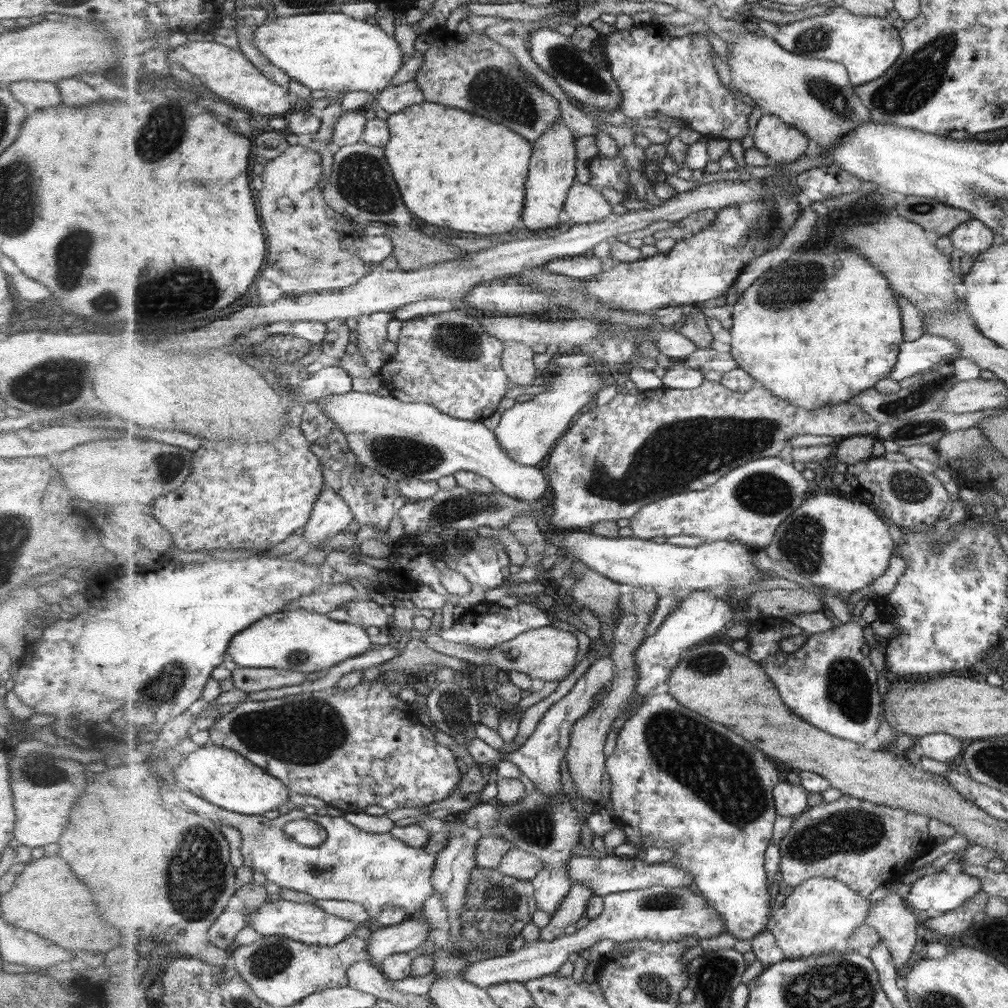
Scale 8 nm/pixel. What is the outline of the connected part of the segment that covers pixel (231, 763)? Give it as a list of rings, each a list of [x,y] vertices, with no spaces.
[[[207,743],[175,765],[172,780],[201,798],[231,812],[244,815],[259,815],[277,810],[293,794],[279,777],[271,776],[266,769],[239,754],[235,749]]]

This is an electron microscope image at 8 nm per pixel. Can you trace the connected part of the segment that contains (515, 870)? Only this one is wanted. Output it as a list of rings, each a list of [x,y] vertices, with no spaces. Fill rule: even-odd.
[[[513,848],[505,854],[497,867],[497,870],[506,876],[529,881],[533,881],[541,869],[545,869],[545,862],[541,858],[518,848]]]

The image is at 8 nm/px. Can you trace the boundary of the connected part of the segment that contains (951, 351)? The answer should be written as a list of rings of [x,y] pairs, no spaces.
[[[925,334],[919,340],[901,342],[897,365],[891,372],[893,380],[905,380],[919,372],[931,371],[935,364],[959,355],[961,347],[941,335]]]

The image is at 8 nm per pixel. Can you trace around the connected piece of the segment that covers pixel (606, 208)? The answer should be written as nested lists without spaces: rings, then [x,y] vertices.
[[[577,182],[570,188],[564,210],[570,217],[571,224],[591,224],[611,215],[613,206],[605,200],[599,188],[589,182]]]

